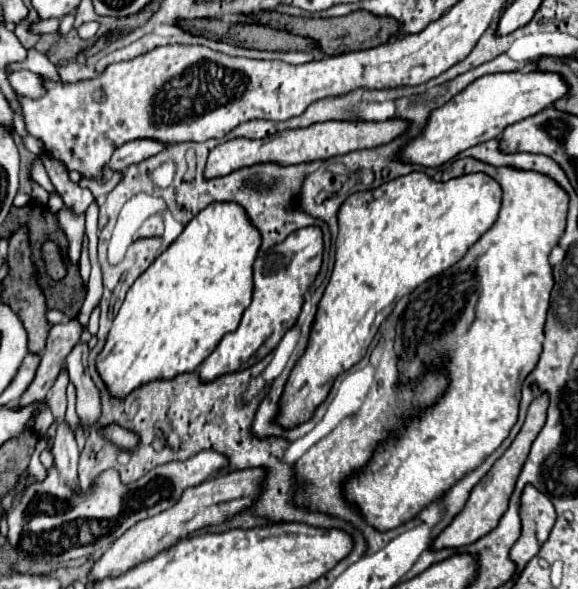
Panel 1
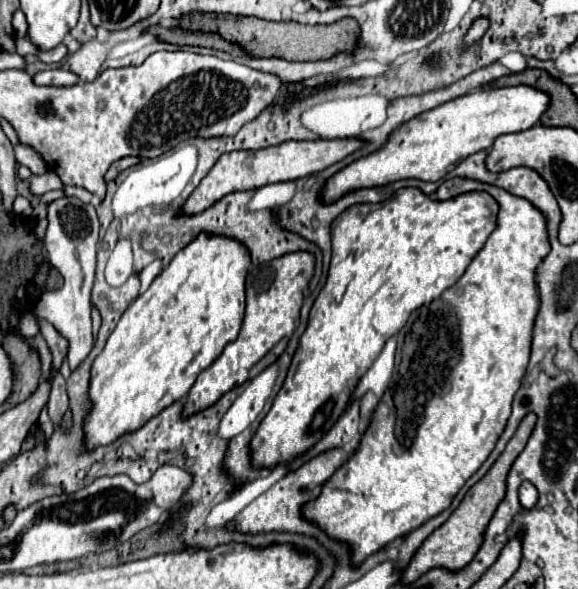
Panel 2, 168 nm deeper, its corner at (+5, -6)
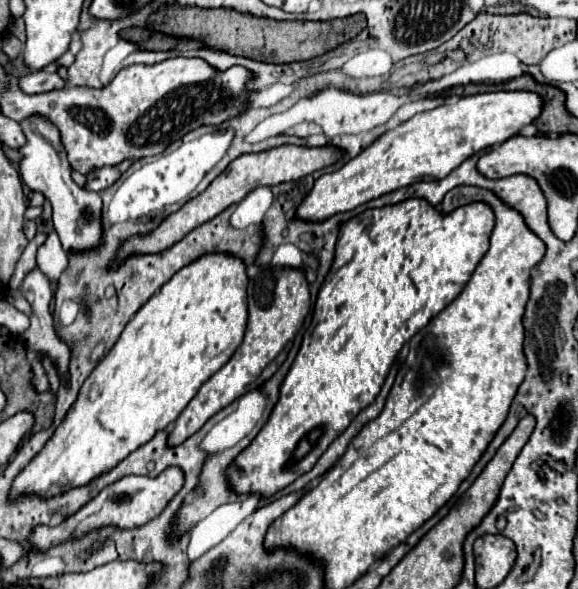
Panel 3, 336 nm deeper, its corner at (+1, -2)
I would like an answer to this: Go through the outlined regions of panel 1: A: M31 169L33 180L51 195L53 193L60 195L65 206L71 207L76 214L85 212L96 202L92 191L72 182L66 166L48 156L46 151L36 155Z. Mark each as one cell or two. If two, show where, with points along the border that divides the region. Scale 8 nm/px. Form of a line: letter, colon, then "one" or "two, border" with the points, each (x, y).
A: two, border (39, 155), (47, 174), (55, 192)

